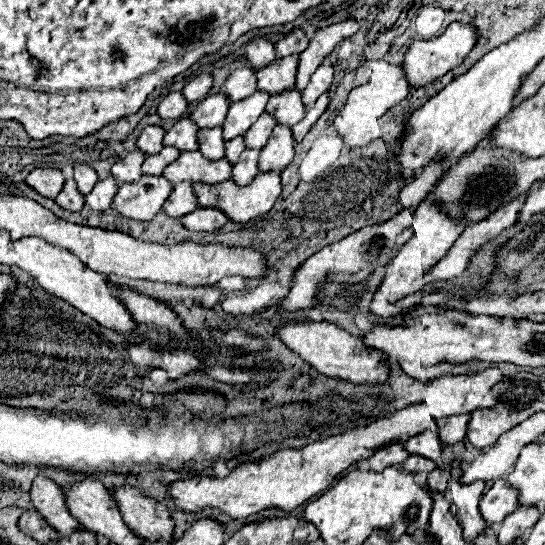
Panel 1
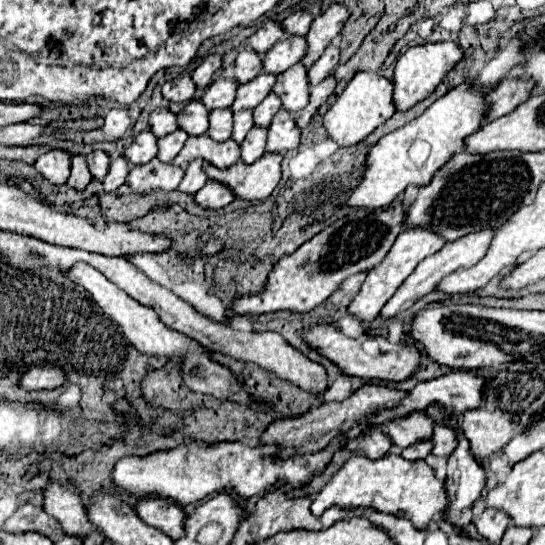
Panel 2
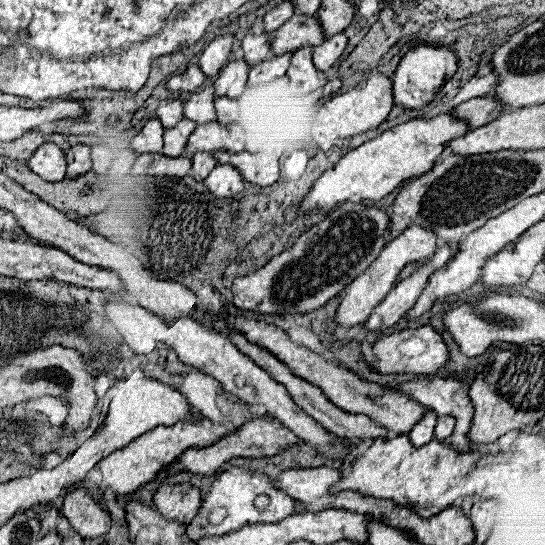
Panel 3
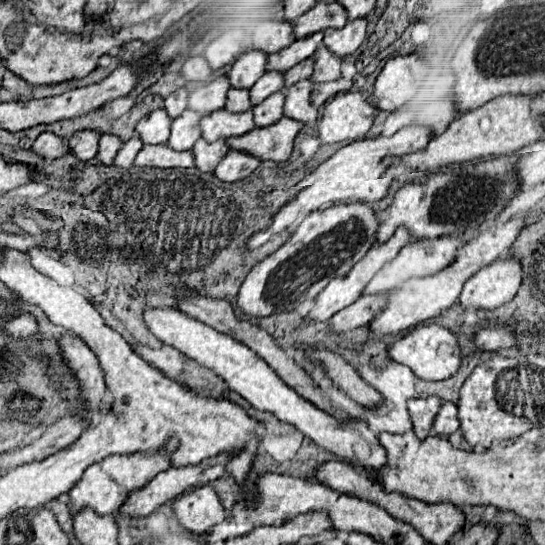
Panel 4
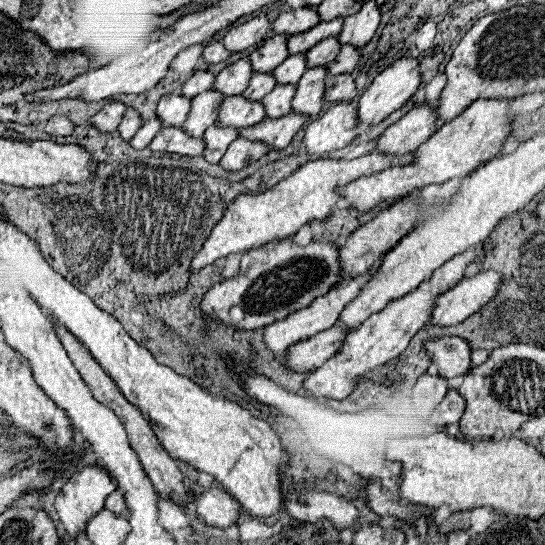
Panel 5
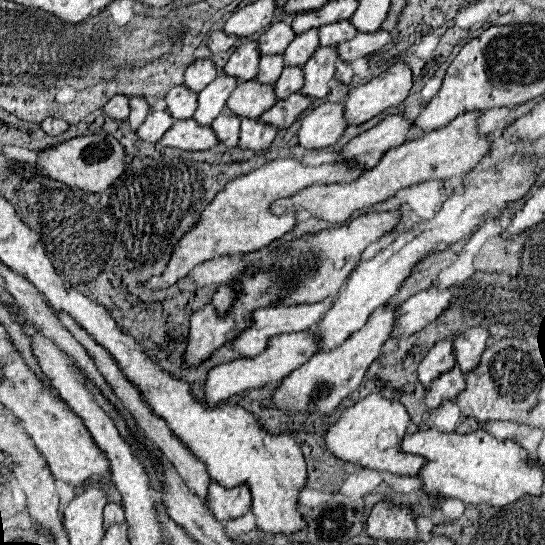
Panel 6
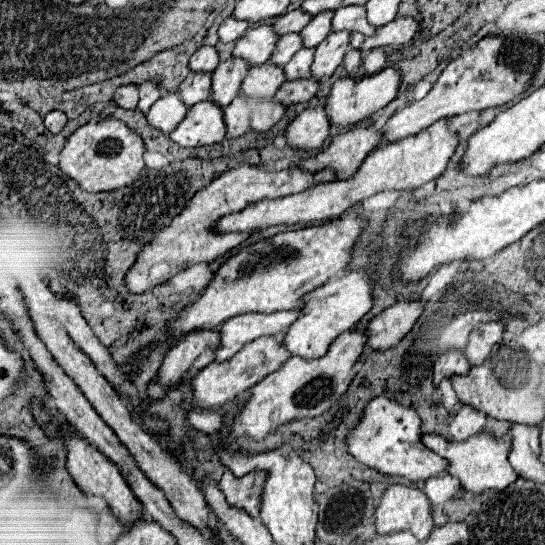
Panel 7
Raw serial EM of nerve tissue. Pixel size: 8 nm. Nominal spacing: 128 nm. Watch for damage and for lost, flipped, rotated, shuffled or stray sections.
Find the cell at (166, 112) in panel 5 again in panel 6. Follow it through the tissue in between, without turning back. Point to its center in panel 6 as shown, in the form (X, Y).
(183, 103)

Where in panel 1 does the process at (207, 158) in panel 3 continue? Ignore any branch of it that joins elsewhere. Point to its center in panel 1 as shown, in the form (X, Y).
(183, 199)

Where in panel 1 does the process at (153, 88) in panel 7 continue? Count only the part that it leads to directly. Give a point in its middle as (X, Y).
(86, 177)

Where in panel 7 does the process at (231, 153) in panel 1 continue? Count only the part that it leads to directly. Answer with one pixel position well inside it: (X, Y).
(319, 29)

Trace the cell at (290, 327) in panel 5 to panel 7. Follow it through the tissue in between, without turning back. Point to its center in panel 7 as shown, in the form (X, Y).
(244, 328)

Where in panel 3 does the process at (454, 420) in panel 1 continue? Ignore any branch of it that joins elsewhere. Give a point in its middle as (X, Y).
(445, 427)

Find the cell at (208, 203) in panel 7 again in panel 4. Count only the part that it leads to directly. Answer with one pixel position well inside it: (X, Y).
(350, 175)

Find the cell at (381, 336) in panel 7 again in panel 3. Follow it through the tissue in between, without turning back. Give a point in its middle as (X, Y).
(513, 267)

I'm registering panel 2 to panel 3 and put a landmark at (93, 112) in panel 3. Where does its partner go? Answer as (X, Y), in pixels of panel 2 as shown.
(98, 104)

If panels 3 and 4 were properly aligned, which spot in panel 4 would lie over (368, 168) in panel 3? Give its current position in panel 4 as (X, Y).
(368, 167)

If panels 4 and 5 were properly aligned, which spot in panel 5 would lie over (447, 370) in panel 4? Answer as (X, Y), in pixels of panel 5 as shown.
(447, 373)

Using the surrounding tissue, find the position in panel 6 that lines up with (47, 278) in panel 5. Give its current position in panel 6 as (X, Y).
(43, 277)

